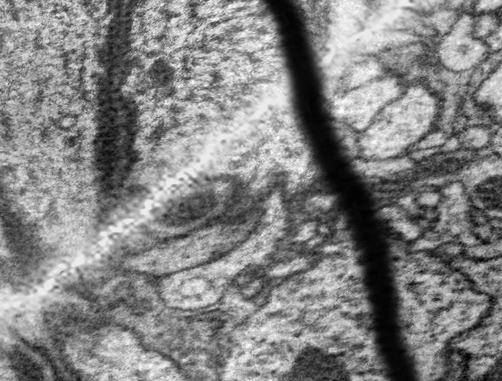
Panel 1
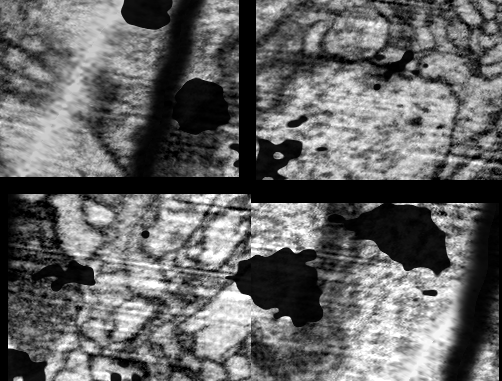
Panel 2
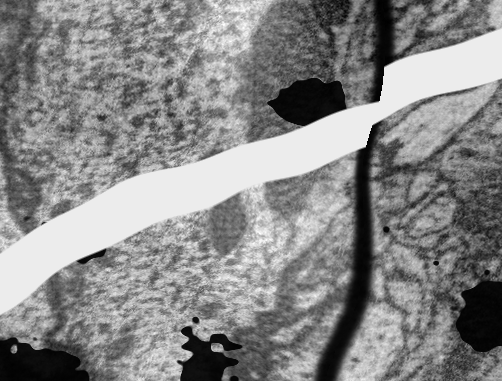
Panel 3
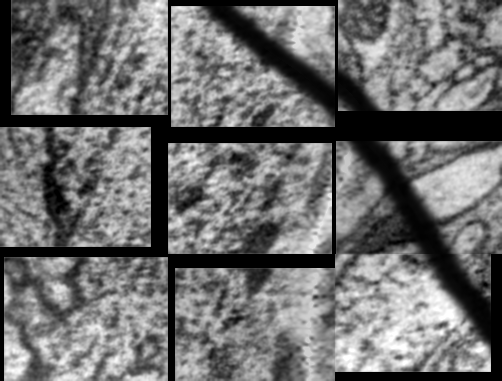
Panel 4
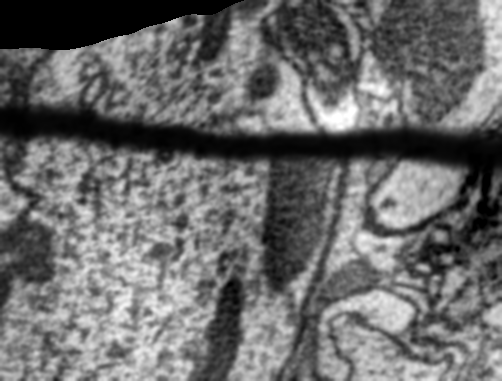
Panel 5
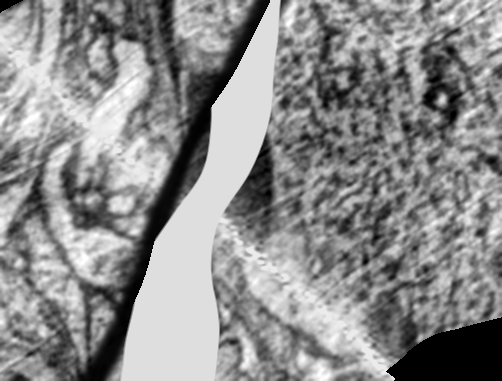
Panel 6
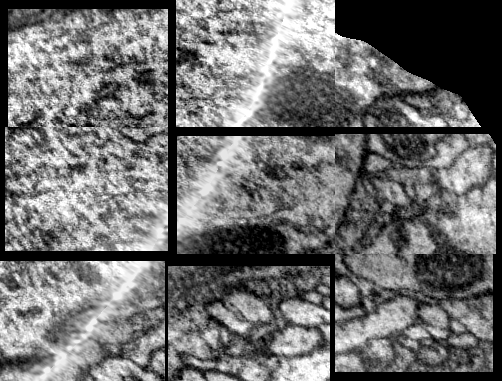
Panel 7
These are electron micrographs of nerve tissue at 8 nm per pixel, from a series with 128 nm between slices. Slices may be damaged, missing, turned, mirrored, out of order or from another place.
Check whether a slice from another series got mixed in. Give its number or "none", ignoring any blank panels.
none

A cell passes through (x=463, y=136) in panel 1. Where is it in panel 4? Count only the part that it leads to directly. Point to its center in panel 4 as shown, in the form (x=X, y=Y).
(x=470, y=239)

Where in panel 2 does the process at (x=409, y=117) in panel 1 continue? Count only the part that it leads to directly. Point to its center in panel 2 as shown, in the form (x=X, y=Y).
(x=130, y=317)

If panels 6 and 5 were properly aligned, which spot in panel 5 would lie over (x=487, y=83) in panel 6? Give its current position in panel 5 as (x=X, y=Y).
(x=44, y=194)

